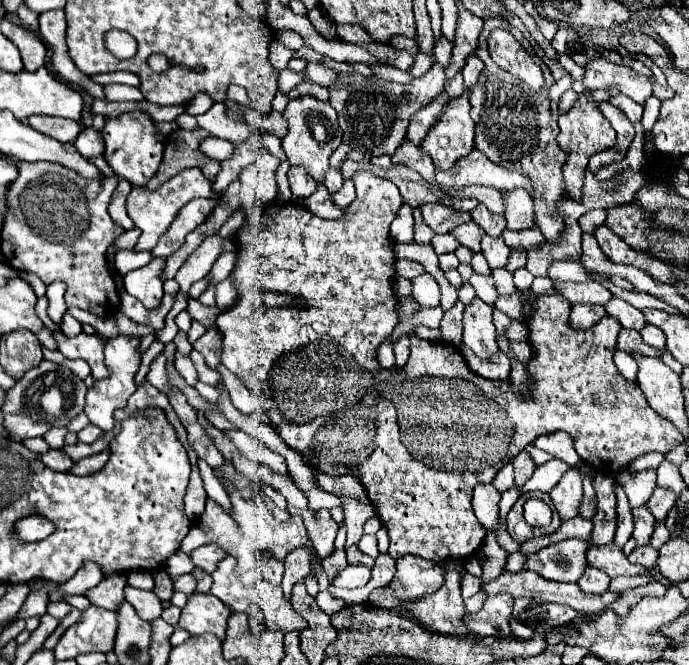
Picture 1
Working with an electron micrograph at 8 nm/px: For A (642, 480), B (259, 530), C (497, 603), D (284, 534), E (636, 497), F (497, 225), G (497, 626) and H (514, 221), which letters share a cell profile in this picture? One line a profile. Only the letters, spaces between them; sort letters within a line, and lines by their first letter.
A E
B D
C G
F
H

